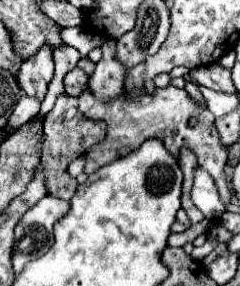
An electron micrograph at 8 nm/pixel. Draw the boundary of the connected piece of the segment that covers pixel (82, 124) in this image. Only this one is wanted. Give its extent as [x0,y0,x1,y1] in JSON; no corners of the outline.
[41,93,105,199]

